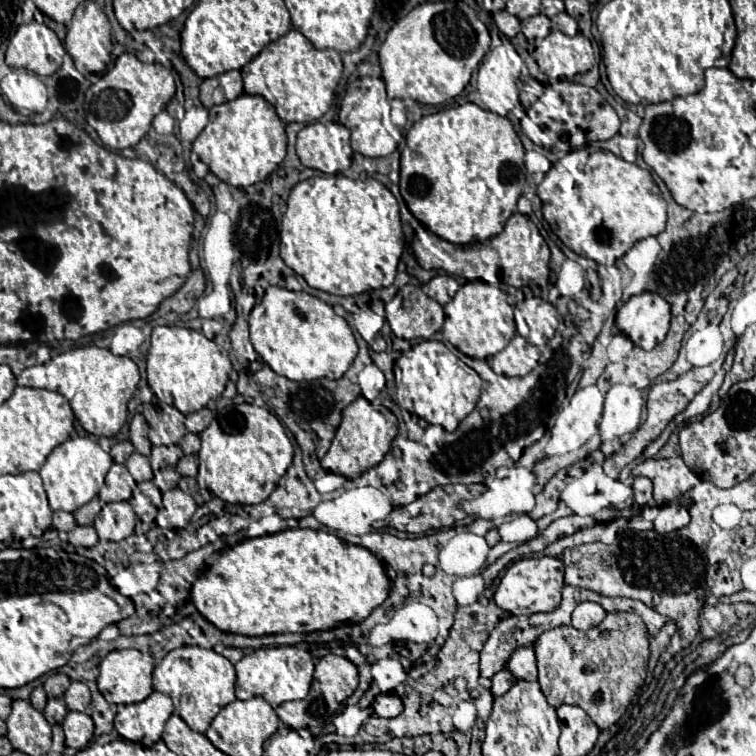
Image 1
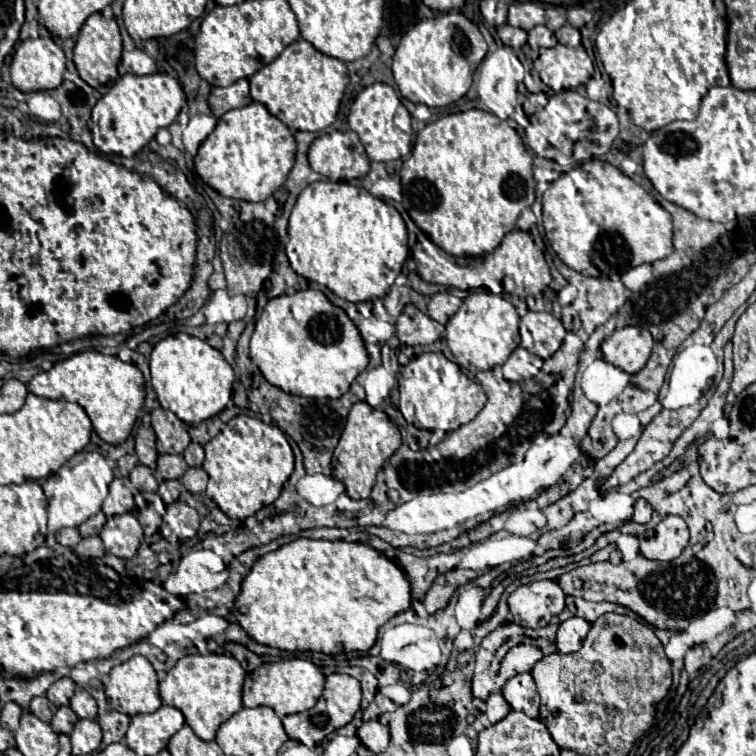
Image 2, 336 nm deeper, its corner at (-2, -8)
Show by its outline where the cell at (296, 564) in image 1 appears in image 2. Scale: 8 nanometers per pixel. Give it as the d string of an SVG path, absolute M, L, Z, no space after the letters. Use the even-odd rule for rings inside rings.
M295 539L277 551L259 557L241 583L241 593L231 609L231 619L257 643L283 651L319 651L337 655L345 651L369 651L377 629L393 615L409 609L411 587L407 575L391 559L363 543Z

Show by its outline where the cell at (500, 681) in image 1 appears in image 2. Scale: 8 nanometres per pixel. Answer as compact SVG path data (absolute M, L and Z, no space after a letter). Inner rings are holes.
M501 691L489 695L489 699L487 699L485 703L487 703L487 711L485 711L485 713L487 713L487 717L489 717L491 723L501 721L501 719L511 711L511 707L509 707L509 703L505 701L505 697L503 697Z

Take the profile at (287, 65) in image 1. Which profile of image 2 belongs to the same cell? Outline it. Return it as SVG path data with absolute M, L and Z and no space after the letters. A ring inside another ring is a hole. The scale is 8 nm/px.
M297 39L285 51L249 77L251 99L263 103L271 115L293 131L321 131L329 127L339 111L349 73L343 61L327 57L305 39Z

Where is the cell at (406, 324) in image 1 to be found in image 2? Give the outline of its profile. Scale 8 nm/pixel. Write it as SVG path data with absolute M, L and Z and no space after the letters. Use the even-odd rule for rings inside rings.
M407 305L399 315L397 323L397 337L403 345L431 345L441 339L445 327L433 321L429 315L421 313L415 305Z

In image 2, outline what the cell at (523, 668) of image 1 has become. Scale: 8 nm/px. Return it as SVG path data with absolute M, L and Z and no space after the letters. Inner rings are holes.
M521 673L509 679L509 683L505 683L503 687L503 697L511 705L511 709L523 711L529 717L539 715L539 695L531 673Z

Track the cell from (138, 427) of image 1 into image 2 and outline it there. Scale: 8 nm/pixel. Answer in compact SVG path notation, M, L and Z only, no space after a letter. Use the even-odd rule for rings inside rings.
M139 425L135 433L135 453L139 461L147 467L155 467L157 463L157 449L155 449L155 433L151 425Z

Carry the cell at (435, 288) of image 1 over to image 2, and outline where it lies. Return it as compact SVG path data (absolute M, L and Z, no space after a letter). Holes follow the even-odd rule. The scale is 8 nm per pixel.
M441 291L441 293L435 293L433 297L431 297L431 301L429 301L429 309L427 309L427 315L429 317L433 317L435 321L439 321L441 325L445 325L447 323L447 319L459 309L459 305L461 305L461 299L459 297L455 297L455 295L451 295L451 293L447 293L447 291Z

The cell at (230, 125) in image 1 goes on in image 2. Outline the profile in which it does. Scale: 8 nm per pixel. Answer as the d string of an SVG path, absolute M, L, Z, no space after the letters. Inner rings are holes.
M251 103L227 111L217 119L215 131L201 143L195 155L195 171L217 193L243 199L265 201L277 191L295 163L295 139L285 123L273 117L263 103Z

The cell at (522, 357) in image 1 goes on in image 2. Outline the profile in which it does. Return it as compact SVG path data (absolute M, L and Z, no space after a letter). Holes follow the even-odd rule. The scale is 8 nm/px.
M517 347L509 359L503 363L503 377L507 381L525 381L529 377L535 377L543 367L543 359L529 353L523 347Z

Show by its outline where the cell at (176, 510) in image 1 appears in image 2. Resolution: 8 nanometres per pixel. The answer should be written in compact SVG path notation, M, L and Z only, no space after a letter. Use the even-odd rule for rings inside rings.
M175 501L167 505L167 513L163 519L179 539L195 537L201 521L199 513L193 507L189 507L185 501Z

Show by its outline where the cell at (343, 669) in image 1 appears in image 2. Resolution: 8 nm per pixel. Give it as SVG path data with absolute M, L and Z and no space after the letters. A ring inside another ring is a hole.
M333 673L333 675L329 675L325 679L323 695L315 703L315 707L305 711L305 713L296 713L283 717L283 727L290 739L312 747L321 743L335 729L347 725L353 719L353 715L359 711L359 705L361 705L361 687L359 687L359 681L355 677L351 677L351 675Z

